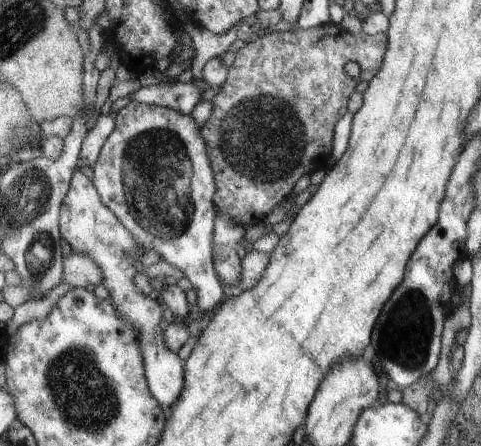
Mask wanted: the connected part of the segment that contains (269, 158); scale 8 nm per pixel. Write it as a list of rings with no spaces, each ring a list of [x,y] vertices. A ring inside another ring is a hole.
[[[324,24],[315,28],[302,29],[293,27],[283,32],[270,32],[254,36],[254,38],[245,43],[245,45],[235,52],[233,63],[227,68],[227,74],[219,90],[216,90],[216,96],[211,99],[212,111],[208,119],[201,125],[201,136],[205,140],[208,150],[208,161],[214,172],[215,192],[213,193],[213,206],[218,214],[229,217],[232,221],[240,224],[244,228],[253,226],[255,223],[262,222],[263,219],[273,211],[282,200],[293,191],[294,184],[302,175],[310,175],[316,170],[322,169],[327,165],[326,159],[330,155],[330,141],[332,141],[332,129],[334,123],[346,113],[346,99],[352,93],[354,85],[359,81],[368,82],[376,74],[380,67],[382,58],[385,55],[387,47],[387,33],[380,32],[374,35],[366,35],[364,32],[350,34],[342,28],[340,24]],[[348,61],[354,61],[358,65],[359,74],[357,77],[349,77],[344,74],[344,64]]]

